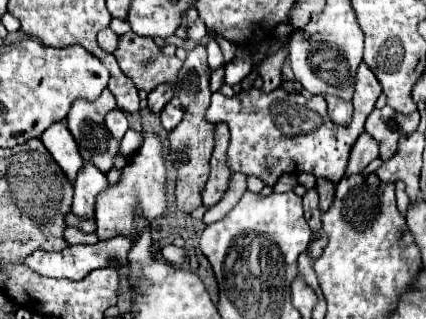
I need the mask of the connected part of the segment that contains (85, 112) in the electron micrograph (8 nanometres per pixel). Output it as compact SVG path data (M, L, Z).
M105 88L105 90L101 92L101 96L99 96L97 100L93 100L93 102L85 102L85 98L73 102L71 112L69 112L69 116L67 116L67 126L69 126L69 130L71 130L73 138L75 138L75 142L79 144L79 152L81 152L83 160L93 162L101 172L111 170L111 168L113 168L113 158L119 154L119 142L109 134L109 130L105 128L105 122L103 122L105 114L107 114L109 110L113 110L113 108L115 108L115 98L113 98L113 94Z

